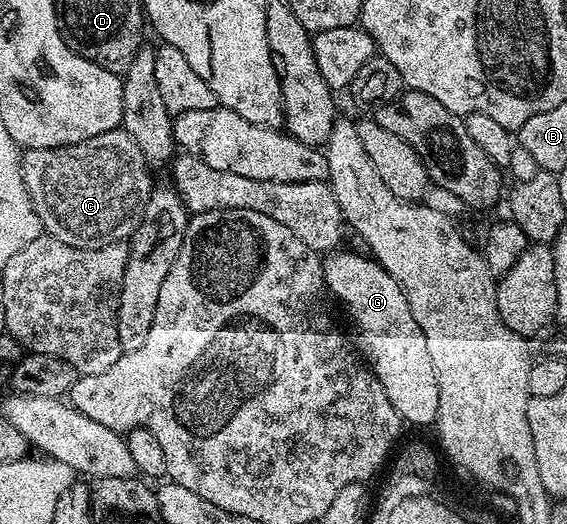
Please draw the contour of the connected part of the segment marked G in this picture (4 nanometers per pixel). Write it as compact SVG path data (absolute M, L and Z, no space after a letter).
M330 253L324 259L325 289L345 305L361 337L360 349L397 413L406 423L432 427L439 412L439 384L427 352L423 328L415 324L415 316L411 316L411 304L407 304L403 288L368 253L341 253Z

